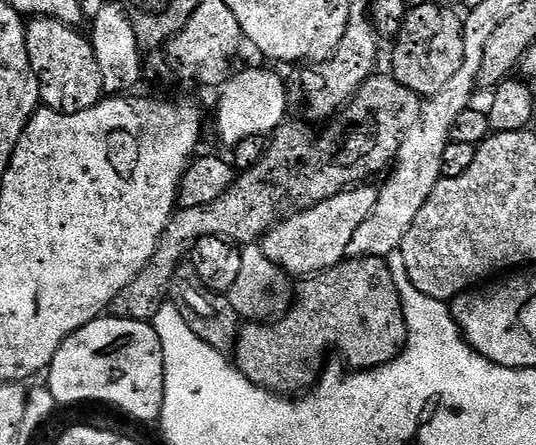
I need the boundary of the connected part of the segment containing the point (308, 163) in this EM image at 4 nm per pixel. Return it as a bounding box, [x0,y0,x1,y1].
[111,75,423,322]

